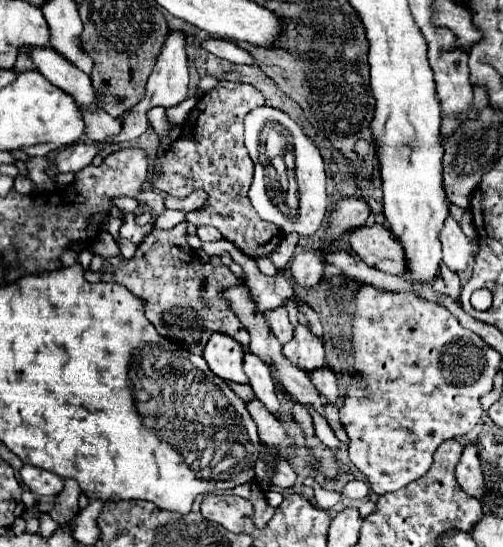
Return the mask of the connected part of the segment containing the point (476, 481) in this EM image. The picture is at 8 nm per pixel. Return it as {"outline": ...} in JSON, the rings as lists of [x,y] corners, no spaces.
{"outline":[[[465,444],[463,446],[463,454],[459,464],[455,466],[455,478],[459,482],[459,486],[463,490],[467,490],[467,494],[477,496],[479,500],[485,500],[483,494],[483,472],[479,470],[479,458],[477,458],[477,448],[475,444]]]}

